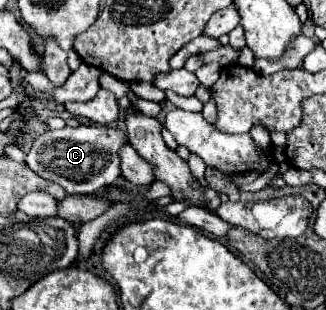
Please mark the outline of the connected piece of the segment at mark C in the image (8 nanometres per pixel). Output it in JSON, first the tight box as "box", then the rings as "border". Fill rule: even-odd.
{"box":[26,126,128,194],"border":[[[66,126],[38,136],[26,154],[26,164],[38,176],[60,184],[68,194],[94,194],[120,176],[118,152],[124,144],[128,144],[128,136],[118,126]]]}

